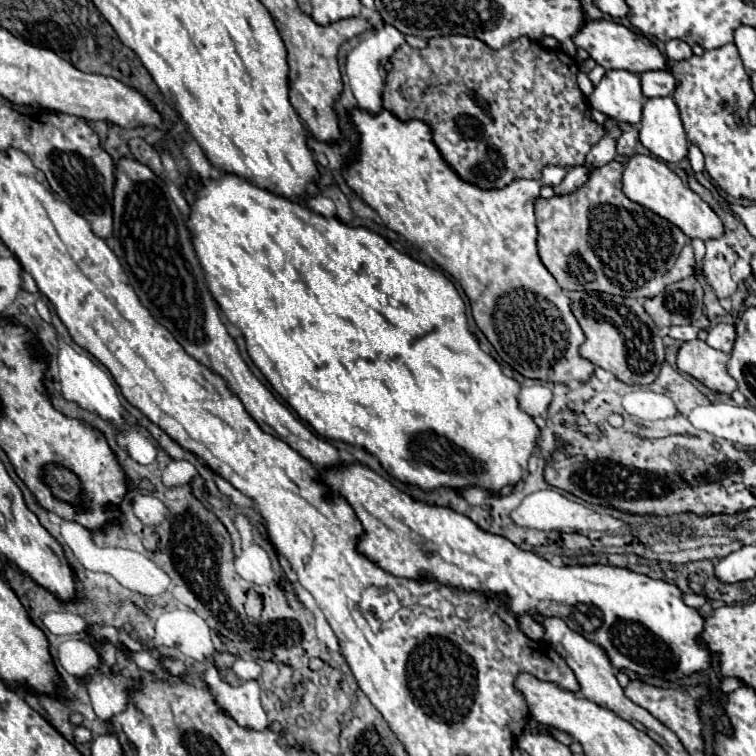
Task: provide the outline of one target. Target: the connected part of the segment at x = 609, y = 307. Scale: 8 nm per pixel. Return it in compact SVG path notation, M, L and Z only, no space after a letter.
M569 292L571 310L581 324L587 340L581 346L581 356L595 366L615 374L631 386L653 384L665 362L665 348L659 328L645 312L637 298L613 296L605 292Z

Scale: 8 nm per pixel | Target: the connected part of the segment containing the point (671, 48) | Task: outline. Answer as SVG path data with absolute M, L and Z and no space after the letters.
M669 40L665 44L665 52L667 52L669 60L687 60L689 56L693 56L691 46L685 44L683 40Z

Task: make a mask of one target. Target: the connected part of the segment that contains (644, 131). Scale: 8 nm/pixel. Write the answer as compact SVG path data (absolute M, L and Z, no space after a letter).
M671 96L649 98L643 106L639 128L641 144L665 162L681 162L687 158L689 140L685 136L677 104Z

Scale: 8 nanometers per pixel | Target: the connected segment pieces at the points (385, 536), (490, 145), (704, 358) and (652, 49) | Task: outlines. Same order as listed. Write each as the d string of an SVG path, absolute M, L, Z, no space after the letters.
M349 464L349 466L343 468L343 470L325 470L325 472L321 474L321 478L323 478L337 494L341 494L341 496L353 506L357 518L361 520L361 524L363 524L363 528L365 528L365 534L361 536L359 552L365 554L367 558L371 558L373 562L377 562L383 570L387 570L387 572L393 574L393 576L419 578L421 574L429 574L429 576L433 576L435 580L439 580L441 584L457 586L457 588L467 590L467 592L469 592L469 590L479 590L479 592L485 592L485 594L491 594L491 596L503 596L503 594L505 594L505 596L507 596L507 600L505 600L507 610L511 608L511 612L517 614L517 616L521 616L521 614L531 614L533 610L537 610L537 612L543 614L543 616L559 616L559 618L563 618L563 620L567 622L567 626L569 626L571 630L575 630L575 632L583 634L585 638L589 638L591 642L603 646L605 652L607 652L607 656L609 656L609 660L611 660L611 664L613 664L617 670L633 670L633 672L643 674L643 676L665 676L667 680L679 680L679 678L683 678L683 676L689 676L689 674L693 674L693 672L699 672L701 668L709 668L709 652L697 646L697 636L699 636L701 630L703 630L703 616L699 616L699 612L697 612L695 608L689 608L689 606L683 604L683 596L681 596L679 588L673 586L673 584L667 584L667 582L663 582L663 580L653 580L653 578L649 578L649 576L635 574L635 572L631 572L631 570L615 568L615 566L599 566L599 564L597 564L597 566L561 566L561 568L557 568L557 566L549 564L547 560L539 558L537 554L525 552L525 550L517 548L517 546L515 546L513 542L509 542L507 538L495 536L495 534L489 534L489 532L481 530L481 528L479 528L477 524L473 524L467 516L457 514L457 512L453 512L451 508L437 506L437 504L429 504L429 502L411 498L407 492L395 488L389 480L381 478L379 474L375 474L375 472L373 472L371 468L367 468L367 466Z
M441 36L441 38L433 38L429 40L429 46L419 50L419 48L411 48L409 44L403 44L393 56L391 56L391 64L393 70L387 74L385 80L385 90L383 90L383 108L389 110L393 116L397 116L399 120L407 122L407 120L421 120L423 124L427 124L433 132L433 142L439 148L443 160L457 172L457 176L463 182L469 182L473 186L479 186L483 190L497 190L497 188L505 188L507 184L511 184L513 180L519 178L531 178L531 180L539 180L541 178L541 170L549 164L561 166L561 168L569 168L569 166L579 166L585 164L585 156L589 152L589 148L593 144L597 144L601 140L601 136L605 136L605 128L601 124L597 124L595 120L591 120L587 116L587 98L583 96L583 92L577 86L577 70L573 64L569 64L567 60L571 60L569 56L561 54L559 50L547 50L541 44L529 40L529 38L519 38L513 44L501 48L501 50L491 50L487 44L483 44L477 38L469 38L469 36Z
M703 340L685 342L677 352L677 368L685 374L691 374L707 388L733 394L737 390L737 382L727 374L729 354L711 348Z
M585 20L583 26L579 28L577 34L573 34L573 44L577 48L583 48L589 52L589 56L603 66L605 70L629 70L629 72L645 72L645 70L663 70L667 66L665 56L661 56L661 52L657 50L657 46L653 42L649 42L649 38L645 38L643 34L635 34L633 30L625 28L623 24L617 24L613 20Z

